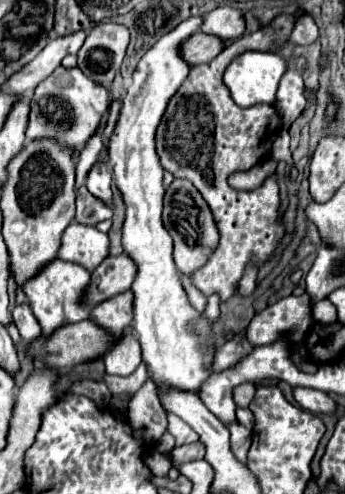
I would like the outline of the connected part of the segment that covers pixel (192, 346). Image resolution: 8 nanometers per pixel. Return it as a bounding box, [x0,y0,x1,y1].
[108,17,216,393]

